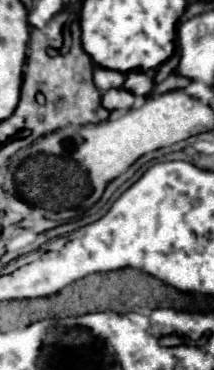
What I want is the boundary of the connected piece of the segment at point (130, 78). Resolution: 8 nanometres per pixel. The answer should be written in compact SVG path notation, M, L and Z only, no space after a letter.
M129 72L123 88L135 96L147 96L153 90L153 78L147 72Z

